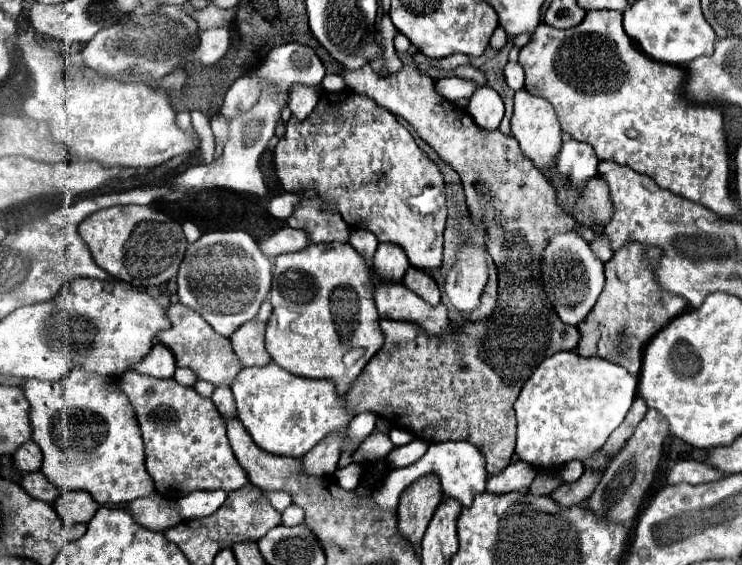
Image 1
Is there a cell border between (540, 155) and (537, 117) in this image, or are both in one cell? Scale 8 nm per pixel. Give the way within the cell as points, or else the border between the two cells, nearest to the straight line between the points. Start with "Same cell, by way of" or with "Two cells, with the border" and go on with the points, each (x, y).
Same cell, by way of (546, 130)

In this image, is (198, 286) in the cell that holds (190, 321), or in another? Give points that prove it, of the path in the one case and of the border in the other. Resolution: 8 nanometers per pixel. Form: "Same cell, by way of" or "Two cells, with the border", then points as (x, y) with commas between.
Two cells, with the border (179, 303), (199, 313), (211, 325), (212, 330), (215, 330), (223, 337), (229, 338)

